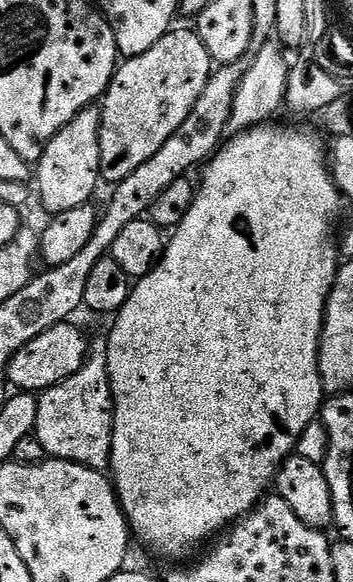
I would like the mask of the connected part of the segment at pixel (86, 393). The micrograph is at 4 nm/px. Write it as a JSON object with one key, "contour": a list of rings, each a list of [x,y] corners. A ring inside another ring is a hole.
{"contour":[[[98,342],[95,348],[93,345],[85,366],[79,372],[38,396],[33,435],[47,457],[105,473],[110,466],[113,425],[114,399],[106,369],[106,346]]]}

